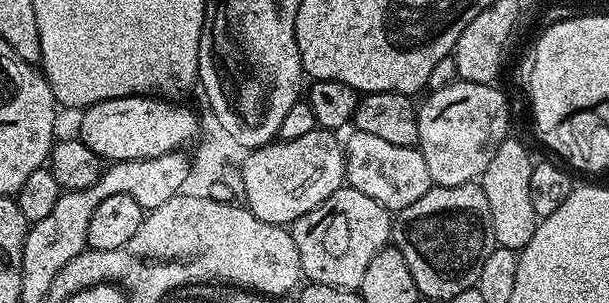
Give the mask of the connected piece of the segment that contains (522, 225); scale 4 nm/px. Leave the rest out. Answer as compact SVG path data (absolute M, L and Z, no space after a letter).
M508 139L502 141L485 167L481 184L485 191L485 199L489 201L489 215L491 216L491 236L494 244L500 249L524 249L533 239L533 231L537 218L533 211L533 199L529 195L529 175L533 157L527 154L527 149L519 141Z

